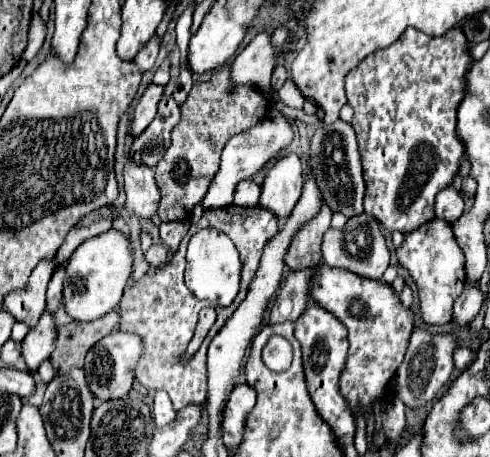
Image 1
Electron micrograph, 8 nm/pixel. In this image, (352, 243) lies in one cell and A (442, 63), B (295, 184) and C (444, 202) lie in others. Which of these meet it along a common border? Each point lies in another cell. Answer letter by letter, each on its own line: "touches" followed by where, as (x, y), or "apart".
A: touches (374, 215)
B: apart
C: apart

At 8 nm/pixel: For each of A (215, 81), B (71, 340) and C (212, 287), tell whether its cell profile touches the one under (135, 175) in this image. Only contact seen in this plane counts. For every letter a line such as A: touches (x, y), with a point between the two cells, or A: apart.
A: touches (158, 190)
B: apart
C: apart

